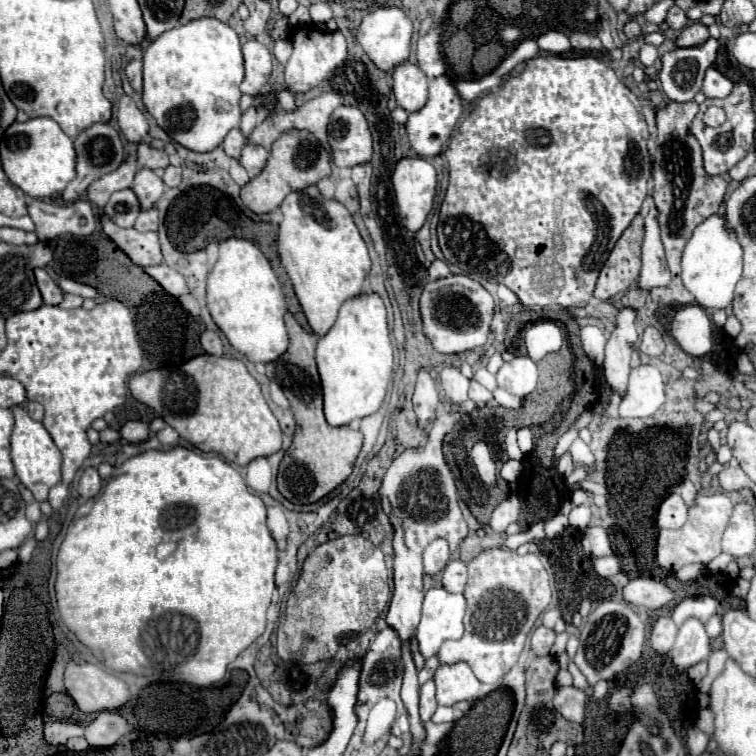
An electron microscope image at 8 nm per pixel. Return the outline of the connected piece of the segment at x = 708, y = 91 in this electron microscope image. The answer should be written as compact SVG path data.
M711 66L707 70L707 74L705 74L705 80L703 80L703 88L701 90L705 92L707 98L725 98L725 96L729 96L731 86L733 86L733 82L727 76L723 76L719 70L715 70Z

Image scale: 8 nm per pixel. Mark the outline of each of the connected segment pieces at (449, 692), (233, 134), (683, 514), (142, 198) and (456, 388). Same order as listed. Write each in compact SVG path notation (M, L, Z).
M465 662L443 664L435 672L437 702L441 706L453 706L461 700L475 700L479 696L481 682Z
M233 128L233 130L225 136L225 140L221 142L221 148L225 150L227 156L231 156L231 158L239 158L243 144L245 144L245 136L241 134L239 128Z
M669 494L659 510L657 510L657 526L659 528L681 528L687 520L687 506L679 494Z
M141 168L133 180L133 192L137 194L141 206L147 210L151 204L155 204L163 190L165 190L165 184L161 180L161 174L155 172L155 170L149 170L149 168Z
M445 366L445 368L441 370L441 374L439 374L439 380L441 380L441 388L445 390L445 394L447 394L453 402L461 404L461 402L467 400L469 378L465 378L459 368L455 368L455 366Z

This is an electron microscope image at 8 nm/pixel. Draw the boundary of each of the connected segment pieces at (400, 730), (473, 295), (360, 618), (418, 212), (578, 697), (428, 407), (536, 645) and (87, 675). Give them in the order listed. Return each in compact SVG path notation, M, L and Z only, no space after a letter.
M401 714L397 720L395 720L395 724L393 724L393 728L391 728L391 734L395 734L395 736L399 736L401 740L411 740L411 730L409 730L409 718L405 716L405 714Z
M469 276L439 278L429 282L421 294L421 318L423 332L431 340L433 348L445 354L457 354L487 342L489 324L493 318L493 298Z
M341 536L317 546L289 594L285 624L277 630L277 654L287 662L313 664L339 650L339 638L373 626L392 597L383 552L363 536Z
M405 156L397 162L391 180L401 222L407 230L417 232L431 212L437 172L425 158Z
M557 688L553 698L555 710L569 722L577 722L577 724L583 722L585 702L587 702L587 696L577 688Z
M427 370L419 372L417 388L415 388L415 394L413 394L413 406L415 406L419 428L427 430L431 426L431 422L435 420L437 408L439 408L437 384L435 384L433 376Z
M537 626L537 628L533 630L533 636L531 636L531 650L533 650L537 656L549 654L553 642L555 642L555 632L553 632L551 628Z
M71 662L65 670L65 690L81 712L117 710L129 700L127 684L95 664Z

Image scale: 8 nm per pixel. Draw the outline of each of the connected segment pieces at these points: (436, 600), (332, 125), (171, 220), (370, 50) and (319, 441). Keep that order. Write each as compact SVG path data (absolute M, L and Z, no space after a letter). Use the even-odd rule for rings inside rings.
M443 586L425 592L417 640L423 658L435 656L439 646L449 638L463 636L463 616L467 600L463 594L451 594Z
M341 104L333 110L329 122L329 144L337 166L357 166L371 160L371 130L359 108Z
M207 184L189 186L183 192L179 192L169 202L169 206L165 208L165 226L167 226L167 234L169 234L171 244L177 250L181 250L181 252L201 250L201 248L205 248L205 244L209 240L225 240L223 238L223 226L225 226L227 238L239 236L239 238L247 238L247 240L255 242L267 254L267 258L271 260L271 266L273 266L275 274L279 276L279 280L289 286L287 274L283 272L281 262L279 262L279 254L277 254L277 242L275 242L275 238L277 238L277 224L249 220L241 212L241 208L231 200L229 194L225 194L225 192L221 192L221 190L213 188L213 186L207 186ZM227 224L231 224L231 226L227 226Z
M379 6L379 8L367 12L357 30L357 42L375 62L375 66L385 72L393 70L399 62L405 62L409 58L411 36L413 36L413 24L411 24L409 16L397 6Z
M285 312L285 326L289 332L289 348L279 360L265 364L267 376L281 384L287 400L291 402L291 410L295 414L297 430L293 444L285 452L279 474L277 488L279 492L293 504L311 504L327 496L333 488L337 488L353 470L353 462L361 450L363 434L351 430L349 426L329 426L323 416L323 398L321 398L321 382L315 366L315 346L317 336L305 332L291 312Z

